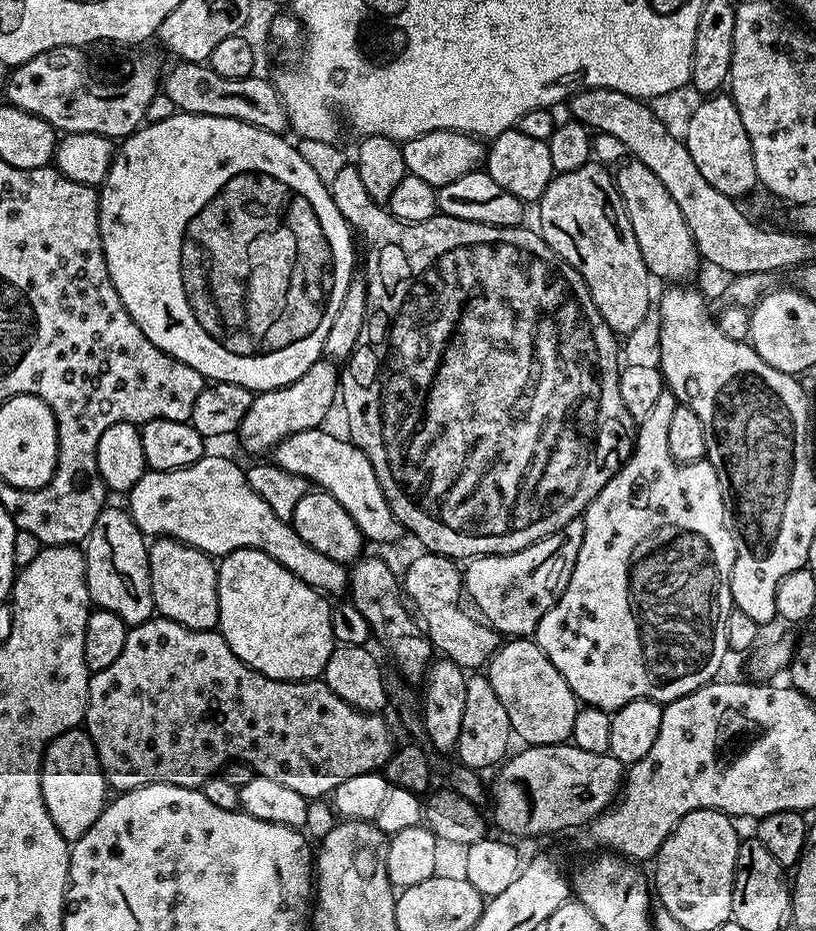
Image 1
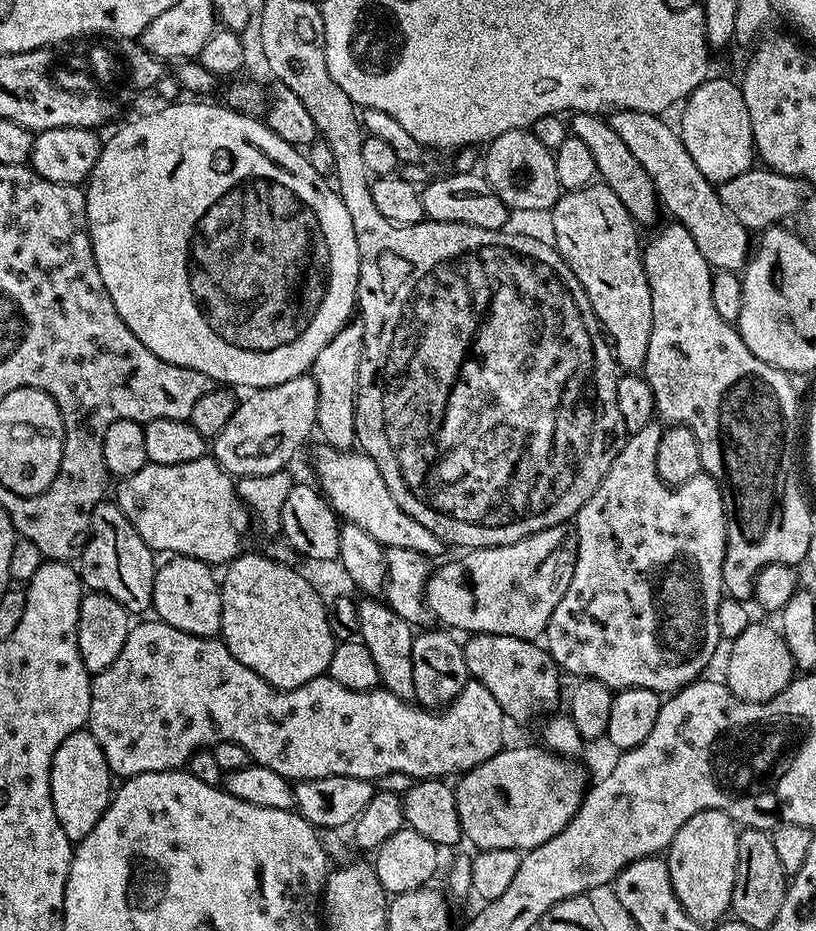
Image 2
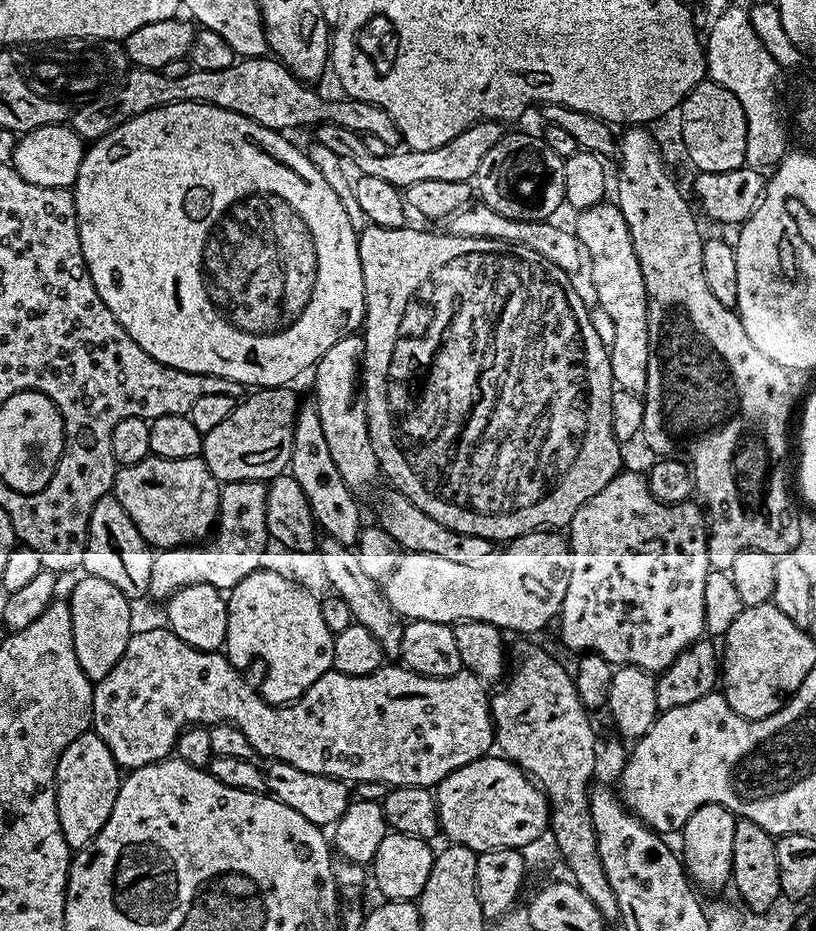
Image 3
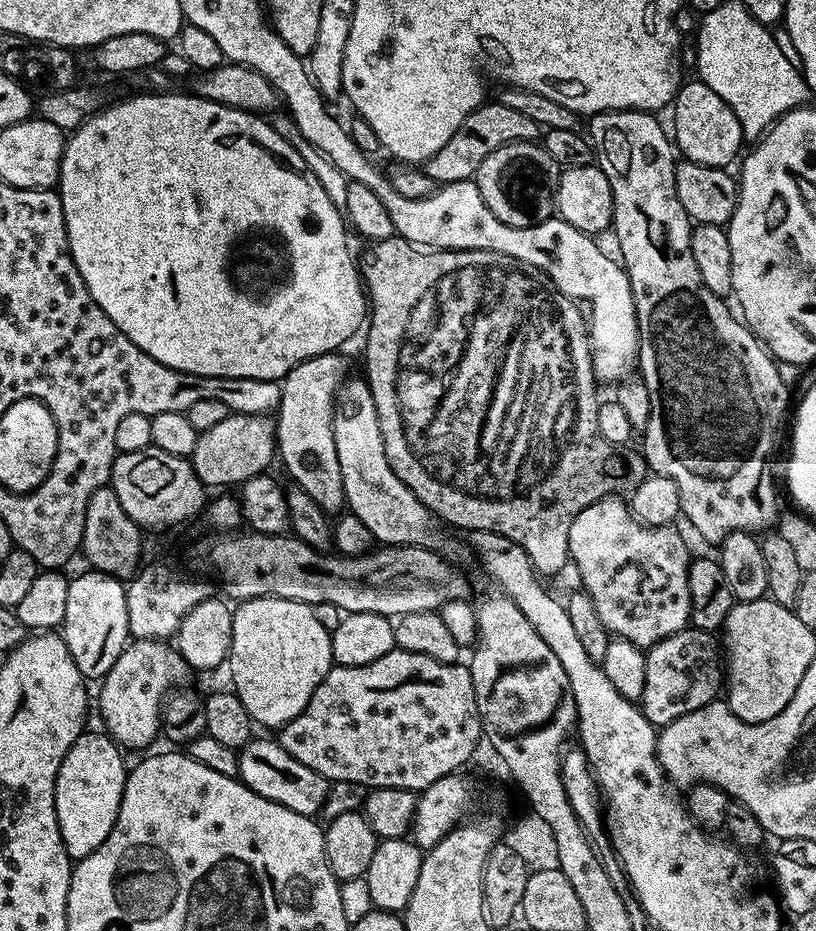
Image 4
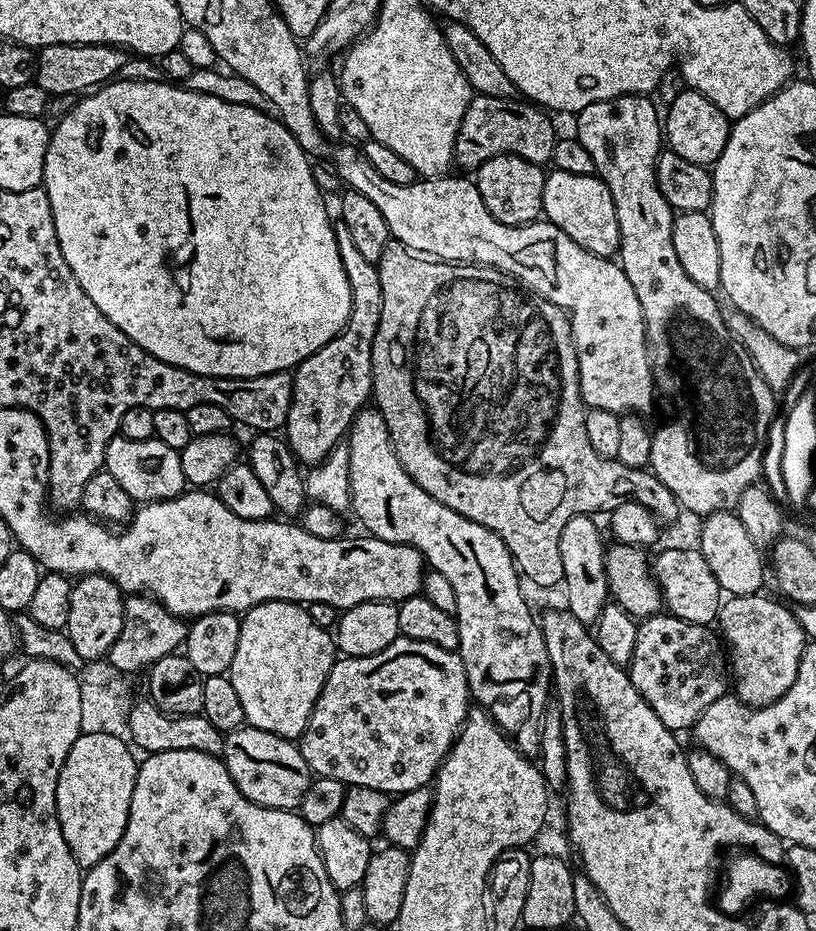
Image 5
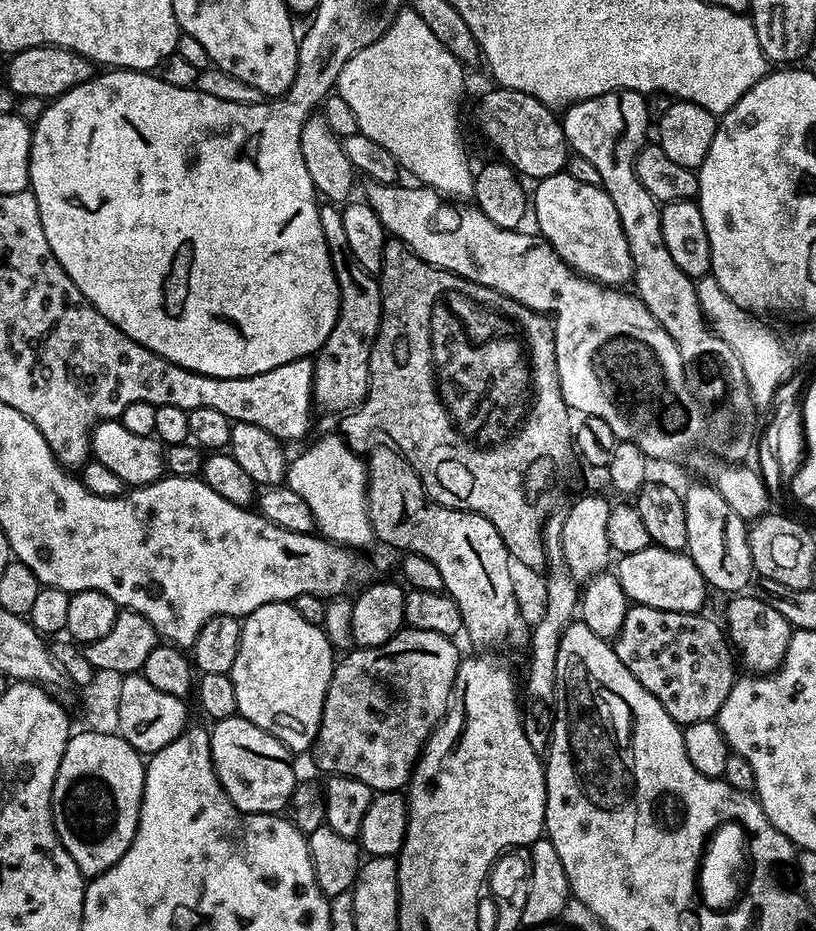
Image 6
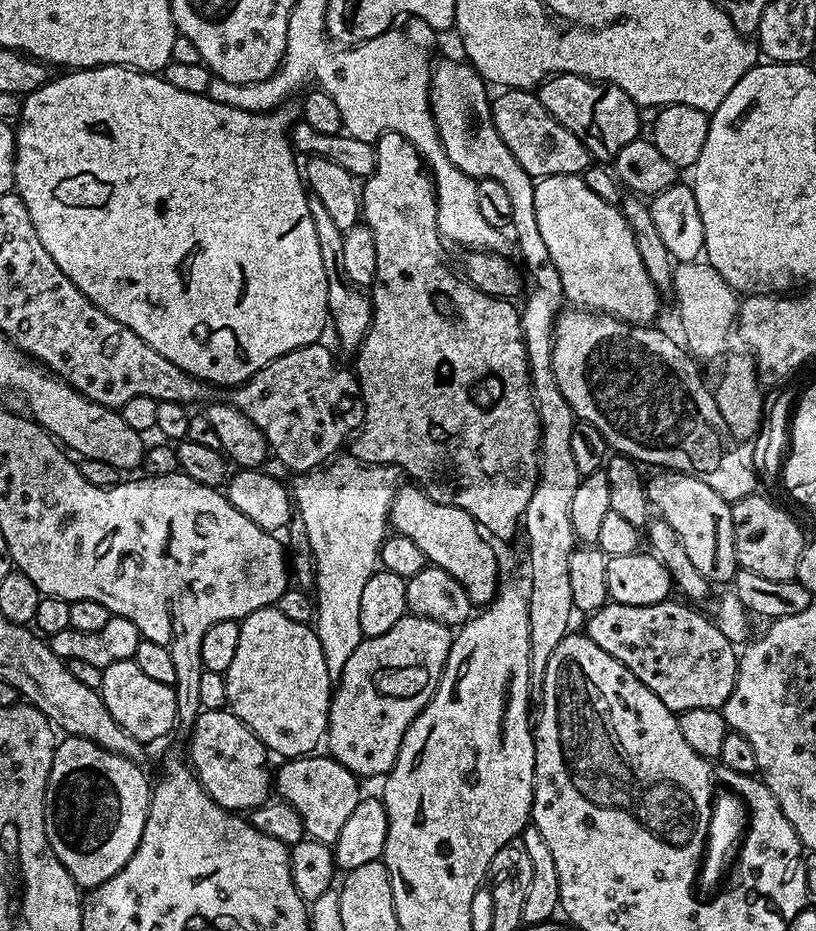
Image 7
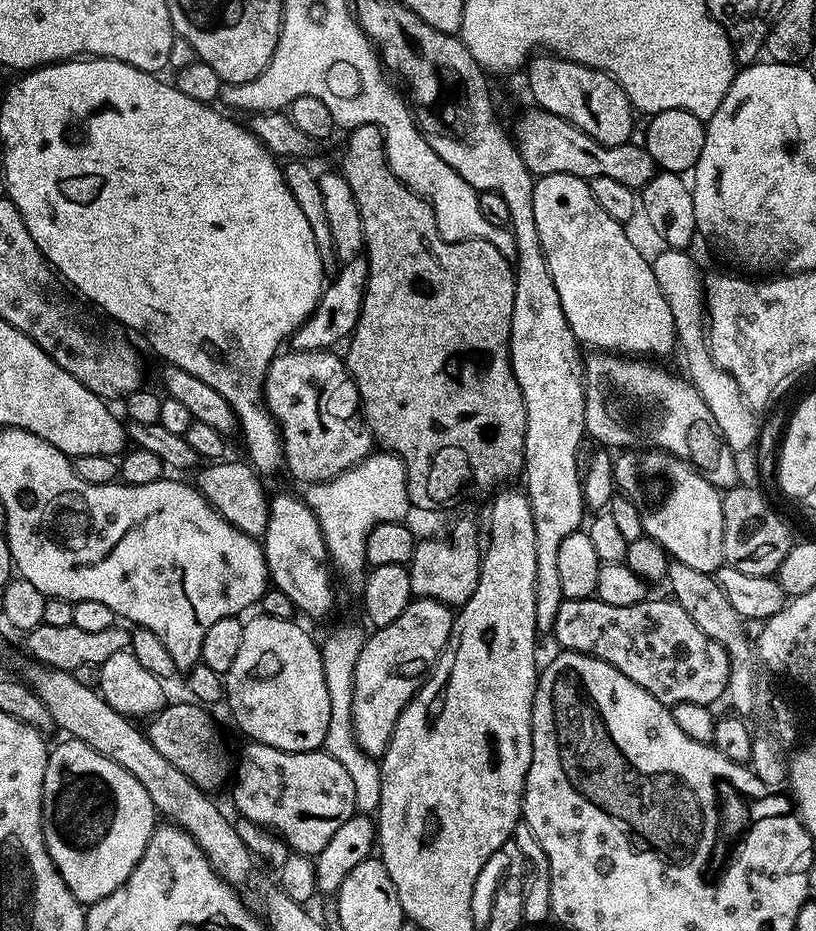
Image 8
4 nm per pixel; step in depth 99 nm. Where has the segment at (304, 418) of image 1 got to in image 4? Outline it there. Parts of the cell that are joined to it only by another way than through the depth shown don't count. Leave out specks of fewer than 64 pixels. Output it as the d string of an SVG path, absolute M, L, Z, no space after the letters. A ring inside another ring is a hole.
M241 412L230 414L211 430L200 433L198 446L190 457L192 469L205 486L233 484L239 486L252 476L269 471L268 463L276 451L276 425L268 416L247 416Z

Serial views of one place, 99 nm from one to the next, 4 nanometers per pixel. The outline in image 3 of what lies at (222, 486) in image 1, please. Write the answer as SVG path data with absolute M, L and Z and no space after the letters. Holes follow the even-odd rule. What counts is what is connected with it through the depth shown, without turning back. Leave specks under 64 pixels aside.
M149 454L142 462L125 464L116 473L114 494L118 502L122 502L122 510L130 514L134 526L142 534L142 538L153 549L183 548L193 542L200 542L216 527L218 514L218 498L220 497L221 481L206 466L200 456L194 458L158 458Z

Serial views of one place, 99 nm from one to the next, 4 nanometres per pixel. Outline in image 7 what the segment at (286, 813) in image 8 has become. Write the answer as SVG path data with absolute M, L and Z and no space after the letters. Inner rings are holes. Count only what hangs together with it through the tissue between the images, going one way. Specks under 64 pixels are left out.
M323 754L285 761L277 774L276 791L283 801L296 809L304 824L305 833L322 844L335 841L350 814L366 797L359 780Z

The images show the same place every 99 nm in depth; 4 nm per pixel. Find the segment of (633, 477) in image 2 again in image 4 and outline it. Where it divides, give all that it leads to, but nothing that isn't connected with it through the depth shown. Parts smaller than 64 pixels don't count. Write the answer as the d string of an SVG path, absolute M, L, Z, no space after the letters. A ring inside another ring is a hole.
M619 495L604 496L598 502L586 506L586 510L582 510L582 514L578 514L578 518L574 518L574 522L570 526L568 555L574 568L576 564L576 572L580 575L581 582L584 583L581 584L583 591L587 592L588 597L594 602L594 610L598 610L598 618L601 619L602 626L613 637L630 642L634 646L645 650L653 648L658 642L662 642L662 638L670 638L682 631L683 628L689 627L692 619L692 599L690 598L690 586L688 585L690 555L688 556L688 548L684 545L683 538L674 529L675 527L672 526L648 528L644 524L639 524L632 517L632 512L628 509L627 503Z

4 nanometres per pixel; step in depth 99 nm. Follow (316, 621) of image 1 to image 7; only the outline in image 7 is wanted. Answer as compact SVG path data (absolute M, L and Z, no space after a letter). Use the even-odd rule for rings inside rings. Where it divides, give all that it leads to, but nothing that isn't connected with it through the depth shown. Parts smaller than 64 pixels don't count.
M283 606L250 614L240 625L238 654L226 675L231 711L257 728L282 757L302 759L323 745L334 670L313 625L297 622Z

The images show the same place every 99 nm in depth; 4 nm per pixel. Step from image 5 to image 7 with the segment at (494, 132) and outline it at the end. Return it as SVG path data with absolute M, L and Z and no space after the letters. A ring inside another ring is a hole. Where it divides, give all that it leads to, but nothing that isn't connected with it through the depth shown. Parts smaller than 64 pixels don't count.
M513 88L500 95L504 96L497 100L495 97L494 100L496 128L502 139L508 143L510 154L514 154L514 158L532 181L567 176L581 167L584 143L566 125L560 124L546 111L535 91Z

